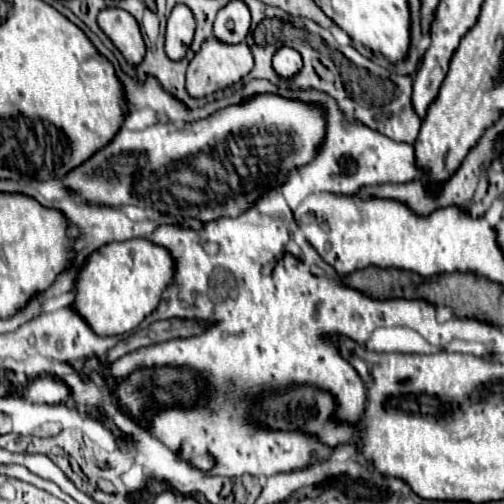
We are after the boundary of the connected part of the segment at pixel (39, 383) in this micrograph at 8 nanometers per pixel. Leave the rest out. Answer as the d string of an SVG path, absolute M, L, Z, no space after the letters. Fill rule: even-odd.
M38 377L28 383L28 395L26 399L32 403L48 403L48 405L58 405L64 403L70 397L68 387L54 379L54 377Z

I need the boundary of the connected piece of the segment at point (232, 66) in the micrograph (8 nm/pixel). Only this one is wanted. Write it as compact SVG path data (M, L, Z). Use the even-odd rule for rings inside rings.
M216 37L206 39L206 43L198 51L198 55L194 55L194 59L188 65L186 91L188 91L190 97L196 97L196 99L212 95L212 93L216 93L220 89L236 85L242 77L246 77L252 71L252 67L254 67L254 57L252 57L246 43L226 45L226 43L220 43Z

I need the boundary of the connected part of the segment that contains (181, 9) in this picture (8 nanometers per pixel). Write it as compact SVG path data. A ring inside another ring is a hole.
M176 5L168 17L166 25L164 49L166 55L174 61L180 61L190 49L194 37L194 15L186 5Z

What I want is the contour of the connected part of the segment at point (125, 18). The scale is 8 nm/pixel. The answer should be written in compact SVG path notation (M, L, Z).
M118 7L104 9L98 15L98 25L110 37L110 41L118 47L118 51L124 55L124 59L130 65L142 63L146 53L144 39L136 19L128 11Z

